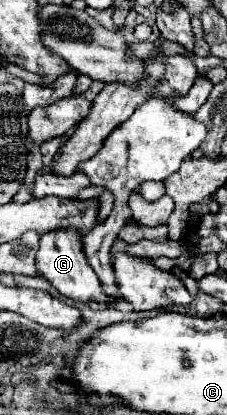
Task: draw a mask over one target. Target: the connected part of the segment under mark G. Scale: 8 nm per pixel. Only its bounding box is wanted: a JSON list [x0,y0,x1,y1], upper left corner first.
[36,228,112,306]

